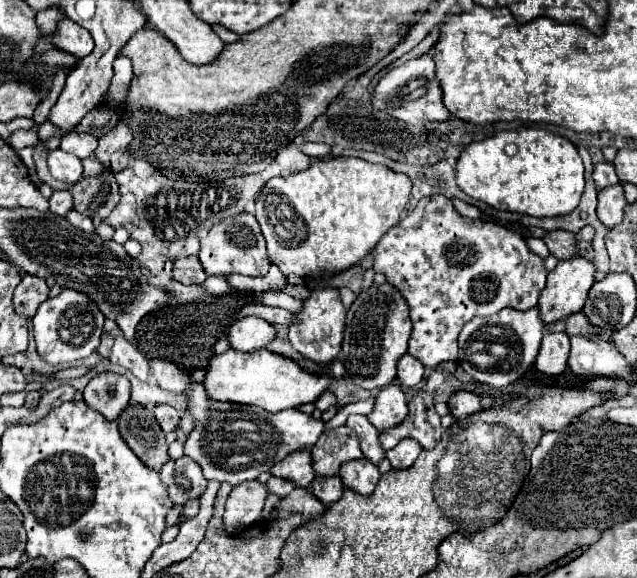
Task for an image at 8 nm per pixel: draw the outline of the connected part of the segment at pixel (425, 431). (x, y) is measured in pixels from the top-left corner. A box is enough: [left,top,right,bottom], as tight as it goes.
[380,371,444,451]

